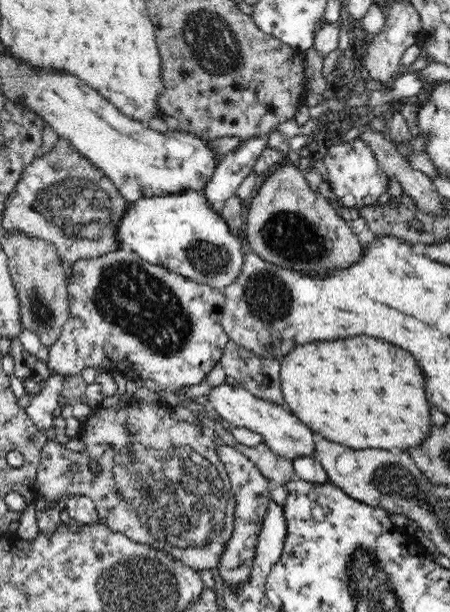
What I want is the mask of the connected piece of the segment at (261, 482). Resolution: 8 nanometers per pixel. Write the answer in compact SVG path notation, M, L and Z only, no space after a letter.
M222 443L218 446L217 453L225 466L225 470L227 470L236 499L233 533L225 546L225 551L221 554L218 569L223 586L229 586L231 592L238 592L240 585L249 579L252 572L258 539L267 513L267 507L269 507L269 480L247 456L236 448Z

